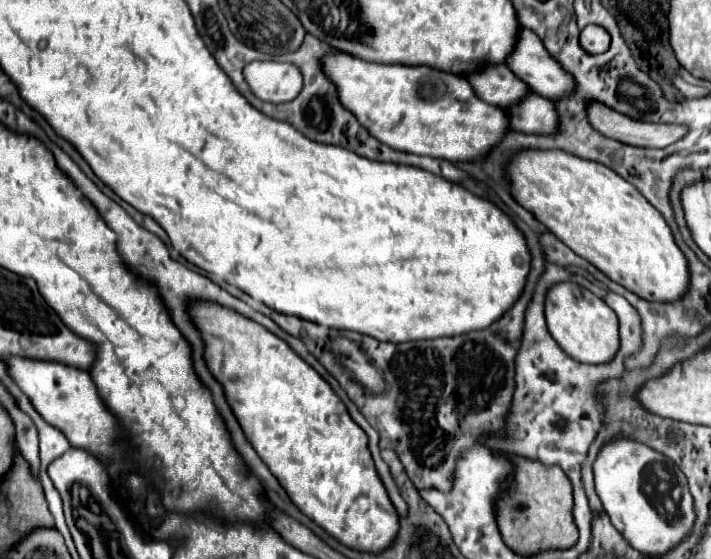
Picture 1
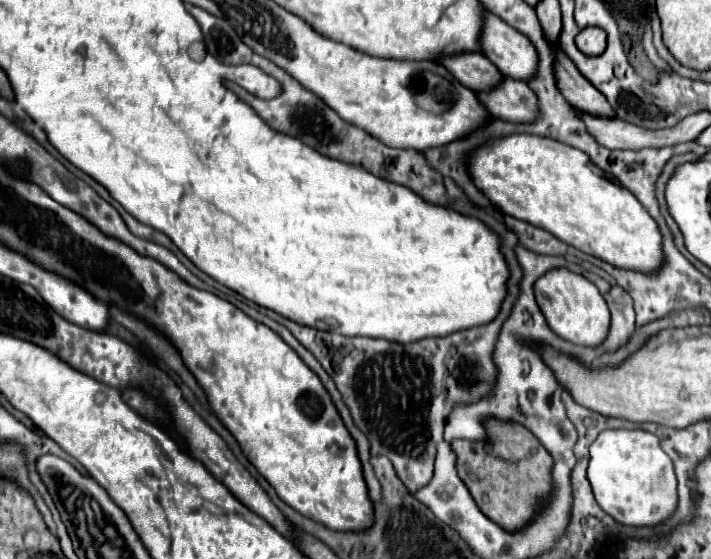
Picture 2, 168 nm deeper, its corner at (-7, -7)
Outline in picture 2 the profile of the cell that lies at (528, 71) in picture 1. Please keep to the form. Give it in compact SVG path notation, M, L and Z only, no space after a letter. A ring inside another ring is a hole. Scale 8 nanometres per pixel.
M488 13L482 29L482 53L510 79L532 81L538 73L538 51L520 31Z

